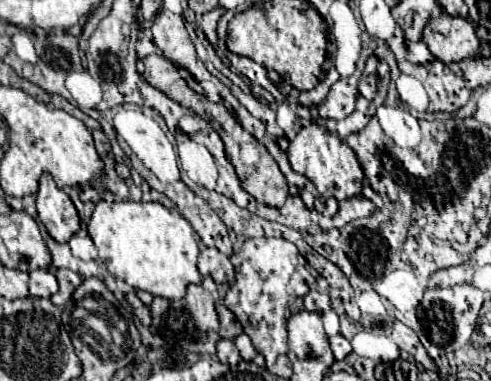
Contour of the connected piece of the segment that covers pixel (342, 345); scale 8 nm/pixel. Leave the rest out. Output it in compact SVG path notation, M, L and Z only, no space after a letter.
M341 334L331 336L331 338L329 338L329 342L331 342L331 350L333 350L335 360L343 360L343 358L351 352L351 344L349 344L349 340L347 340L347 338L343 338Z

